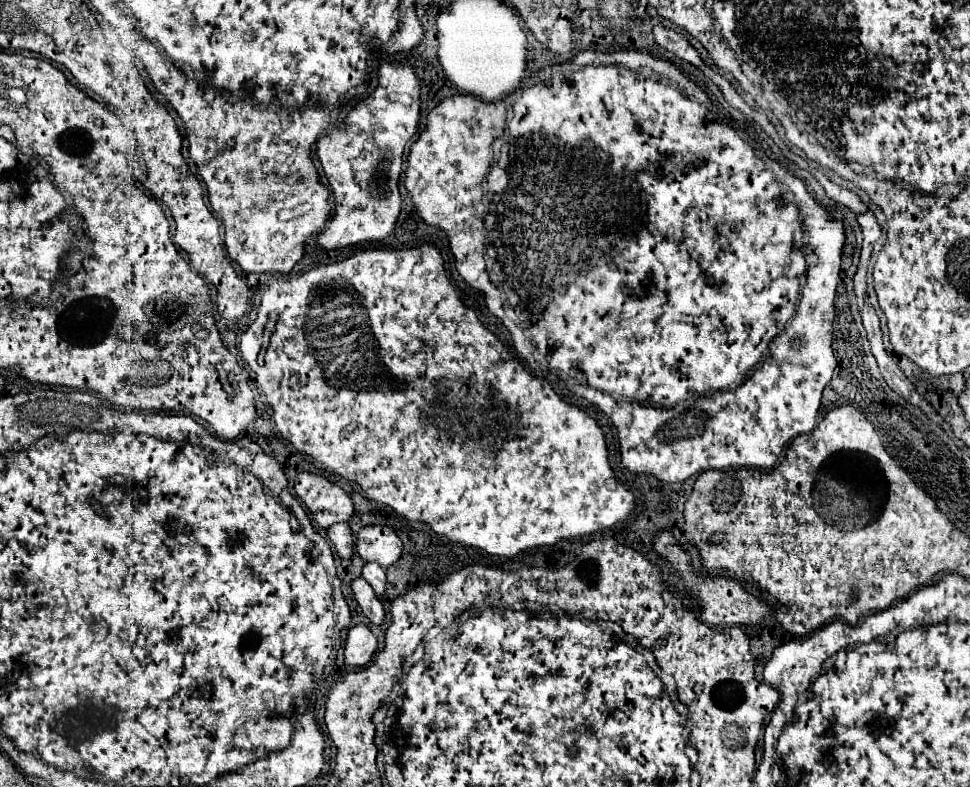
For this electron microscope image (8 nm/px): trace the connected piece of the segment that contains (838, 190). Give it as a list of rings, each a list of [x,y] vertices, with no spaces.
[[[811,170],[813,172],[813,176],[817,178],[817,182],[825,188],[825,192],[827,192],[827,196],[829,196],[829,200],[833,200],[833,202],[837,202],[837,204],[843,204],[843,206],[847,206],[853,214],[863,214],[863,210],[867,210],[867,206],[859,200],[859,196],[855,194],[855,192],[851,192],[851,190],[847,190],[847,188],[841,188],[841,186],[835,186],[835,184],[831,184],[829,180],[827,180],[827,176],[825,174],[821,174],[819,170],[815,172],[815,170]]]

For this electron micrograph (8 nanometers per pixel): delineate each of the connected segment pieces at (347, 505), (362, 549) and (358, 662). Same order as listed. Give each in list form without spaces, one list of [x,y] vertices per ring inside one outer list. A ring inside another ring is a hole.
[[[301,472],[295,478],[295,494],[313,514],[313,520],[329,530],[337,522],[349,522],[353,516],[351,498],[333,482],[311,472]]]
[[[365,526],[357,534],[357,552],[363,562],[377,562],[383,568],[401,558],[401,538],[389,526]]]
[[[353,626],[347,634],[345,664],[351,668],[363,668],[375,654],[377,640],[367,626]]]

